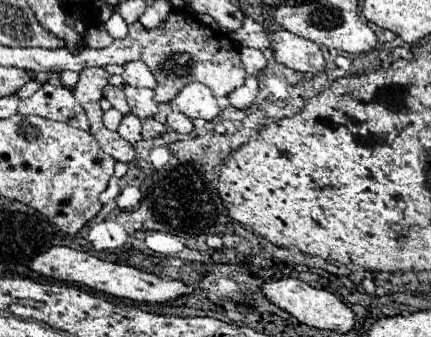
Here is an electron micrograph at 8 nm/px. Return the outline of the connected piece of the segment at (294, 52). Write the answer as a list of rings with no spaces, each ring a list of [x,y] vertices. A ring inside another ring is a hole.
[[[285,29],[269,35],[273,45],[273,55],[281,65],[287,65],[299,73],[319,73],[325,67],[323,53],[317,43],[301,39]]]

